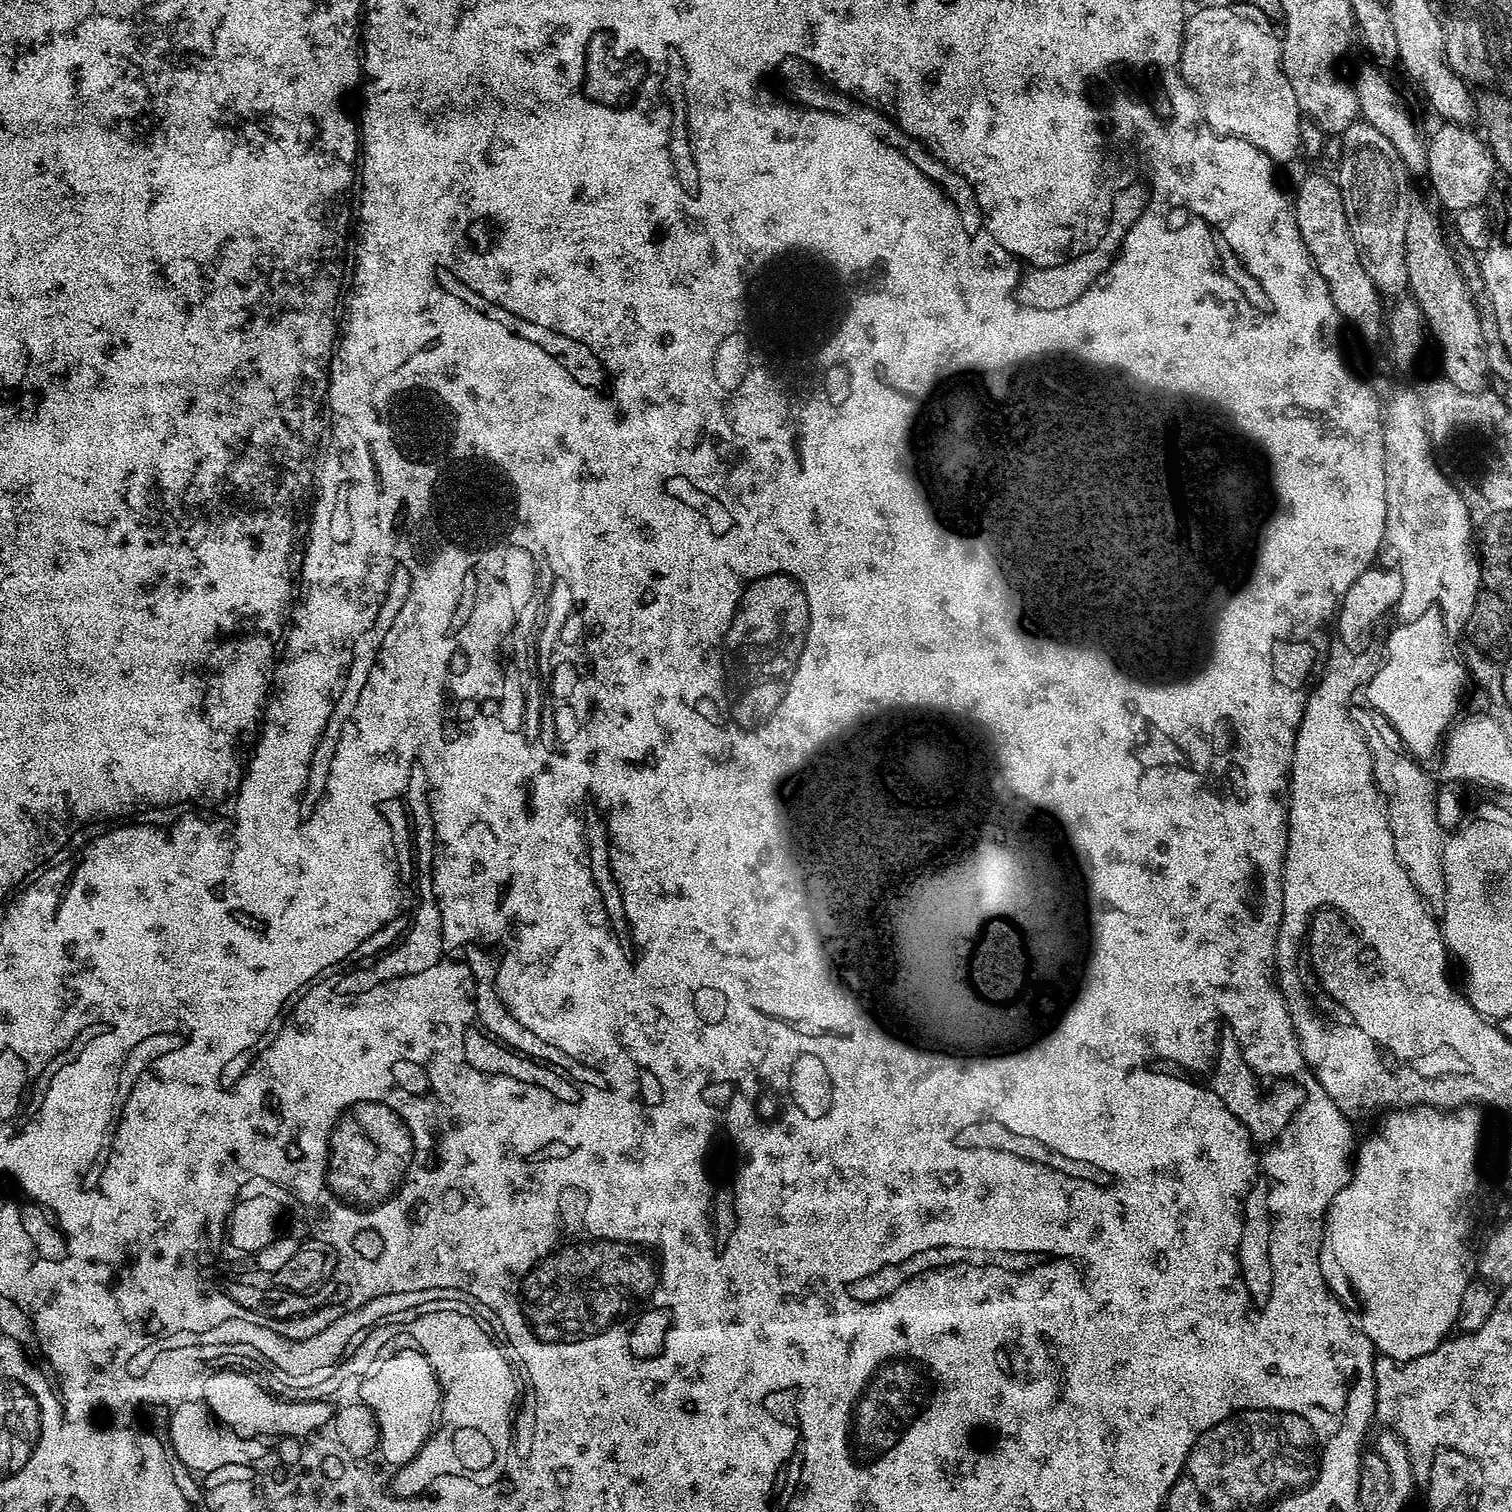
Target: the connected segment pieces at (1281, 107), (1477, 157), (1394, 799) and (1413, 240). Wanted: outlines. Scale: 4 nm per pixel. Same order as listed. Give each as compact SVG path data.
M1228 8L1202 13L1196 20L1196 36L1189 35L1180 50L1180 72L1219 136L1237 136L1258 146L1272 161L1287 162L1301 151L1302 113L1282 66L1281 37L1265 32L1260 24Z
M1444 122L1439 126L1441 128L1427 141L1426 179L1432 183L1441 206L1449 208L1449 213L1455 214L1483 205L1489 199L1493 183L1498 176L1496 159L1488 148L1487 139L1479 131L1471 132L1471 127L1462 124Z
M1369 711L1363 724L1364 740L1372 755L1372 773L1386 805L1388 829L1400 864L1406 870L1413 889L1433 913L1443 913L1446 902L1445 879L1442 876L1443 829L1437 827L1438 784L1432 781L1423 763L1417 762L1398 734L1382 718Z
M1412 206L1409 210L1409 221L1406 229L1405 264L1408 271L1408 285L1412 290L1411 299L1420 306L1424 313L1424 323L1427 331L1436 335L1436 344L1440 347L1440 360L1444 363L1442 376L1458 386L1460 390L1470 392L1483 392L1487 380L1490 380L1488 366L1488 346L1484 343L1482 334L1482 322L1480 311L1476 308L1476 301L1472 298L1472 292L1466 286L1466 282L1460 273L1460 267L1456 264L1456 257L1452 255L1449 241L1444 241L1444 228L1440 220L1428 208Z

